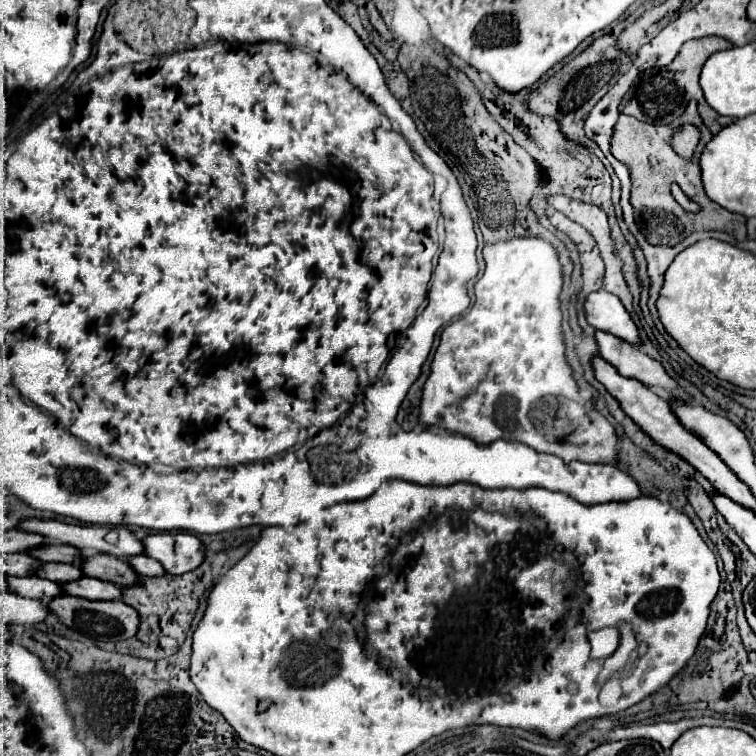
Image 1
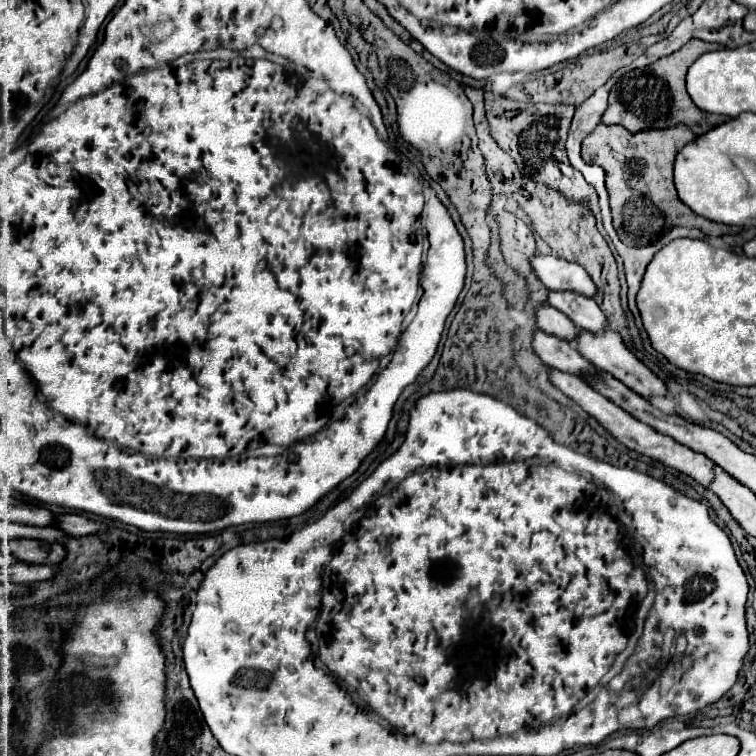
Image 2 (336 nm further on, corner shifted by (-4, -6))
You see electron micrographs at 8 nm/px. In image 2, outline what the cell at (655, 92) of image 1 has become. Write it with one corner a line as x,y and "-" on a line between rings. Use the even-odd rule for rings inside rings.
691,39
679,51
655,61
651,67
625,73
617,81
617,85
611,89
609,107
607,107
607,113
603,115
603,123
623,125
631,133
645,131
645,129
665,129
665,127
673,127
677,123
685,123
687,127
691,127
691,131
695,135
703,135
703,133
711,131
713,127
725,123
727,117
709,115
709,113
701,111
691,101
691,97
685,89
685,75
687,75
687,69
693,65
693,61
707,51
719,51
719,49
723,49
723,47
717,43
705,43
699,39

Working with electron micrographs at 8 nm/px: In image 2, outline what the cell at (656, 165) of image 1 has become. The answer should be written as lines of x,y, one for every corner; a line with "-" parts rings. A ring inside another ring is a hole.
599,123
595,131
583,141
583,159
587,163
597,163
607,173
607,189
611,195
613,227
619,233
619,239
629,247
643,247
651,241
657,241
671,227
697,227
707,235
723,235
729,225
709,221
701,215
695,215
677,195
673,183
673,163
683,149
683,145
695,139
693,131
687,125
675,125
671,129
653,129
629,133
621,125

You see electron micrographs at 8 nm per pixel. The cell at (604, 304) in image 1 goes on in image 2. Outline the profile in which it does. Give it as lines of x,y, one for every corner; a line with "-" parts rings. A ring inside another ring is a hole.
545,255
545,257
533,257
531,265
539,279
551,289
571,289
573,293
579,293
583,297
595,297
595,283
591,281
589,273
577,265
569,263
561,257
555,255

